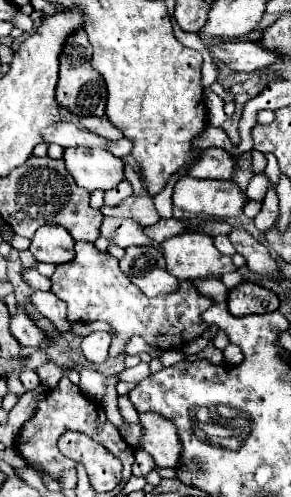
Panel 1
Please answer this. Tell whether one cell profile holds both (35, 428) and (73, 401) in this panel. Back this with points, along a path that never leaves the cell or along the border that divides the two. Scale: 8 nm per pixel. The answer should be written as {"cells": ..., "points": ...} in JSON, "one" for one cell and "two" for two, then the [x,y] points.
{"cells":"one","points":[[52,415]]}

